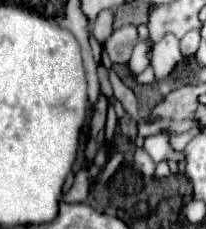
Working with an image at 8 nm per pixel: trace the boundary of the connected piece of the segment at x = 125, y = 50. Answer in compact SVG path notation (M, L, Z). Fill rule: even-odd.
M124 25L114 29L114 33L104 43L104 49L114 65L126 65L130 61L132 49L138 43L138 31L134 25Z

